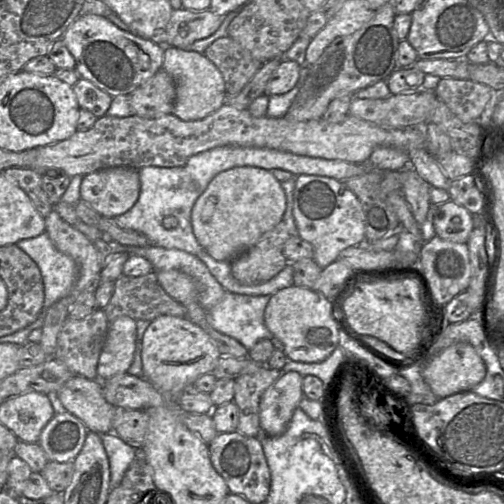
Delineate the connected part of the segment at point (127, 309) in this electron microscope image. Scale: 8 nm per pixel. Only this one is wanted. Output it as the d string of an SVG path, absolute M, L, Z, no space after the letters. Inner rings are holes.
M156 271L136 277L121 275L114 281L114 285L112 297L103 309L110 323L121 316L147 321L152 321L161 315L187 316L186 306L173 299L158 283Z

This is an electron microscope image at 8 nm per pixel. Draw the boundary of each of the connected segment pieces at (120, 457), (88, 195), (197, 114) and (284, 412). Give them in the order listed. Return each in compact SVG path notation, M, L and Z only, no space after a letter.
M113 432L99 434L110 466L110 491L121 484L122 478L135 459L136 448L128 445Z
M117 166L83 176L80 200L99 215L115 218L130 210L140 193L139 169Z
M166 47L161 69L175 81L176 100L172 114L181 120L201 120L217 111L225 103L227 93L223 76L204 54L176 47Z
M296 371L282 372L261 395L261 432L269 436L283 434L303 397L303 376Z

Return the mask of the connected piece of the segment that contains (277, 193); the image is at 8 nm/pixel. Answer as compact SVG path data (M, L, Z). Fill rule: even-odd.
M249 166L235 167L220 172L210 181L192 208L191 225L197 241L212 258L231 262L279 224L283 220L285 209L286 196L281 182L269 170Z

